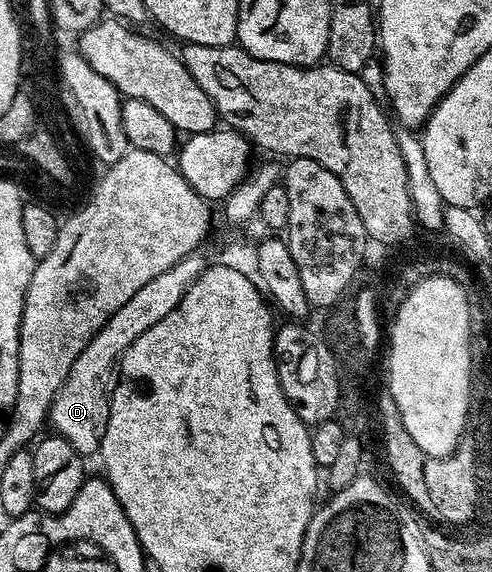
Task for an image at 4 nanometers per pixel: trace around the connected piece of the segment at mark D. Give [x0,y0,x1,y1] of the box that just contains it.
[49,252,205,455]

